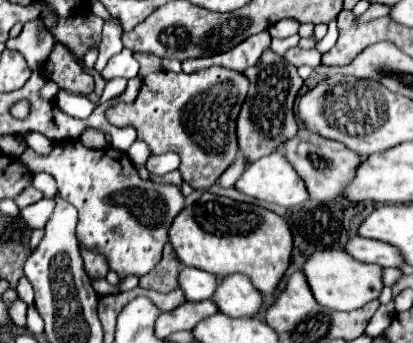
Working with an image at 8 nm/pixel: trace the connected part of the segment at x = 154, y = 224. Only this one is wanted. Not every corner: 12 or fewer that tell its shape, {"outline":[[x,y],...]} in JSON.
{"outline":[[118,149],[18,157],[78,209],[80,247],[120,279],[156,263],[184,209]]}

